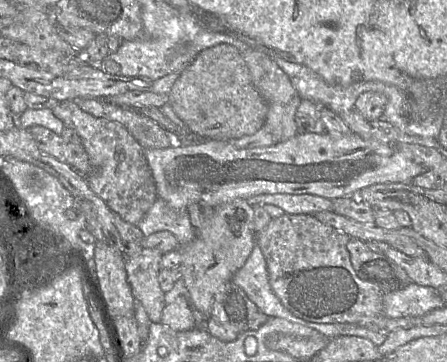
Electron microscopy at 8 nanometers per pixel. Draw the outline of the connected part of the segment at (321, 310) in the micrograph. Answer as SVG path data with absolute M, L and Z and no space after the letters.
M284 214L272 218L267 226L256 233L256 242L265 259L269 283L282 305L294 316L313 323L358 324L363 319L383 314L383 294L378 286L361 279L350 261L347 243L350 237L323 224L311 214Z

